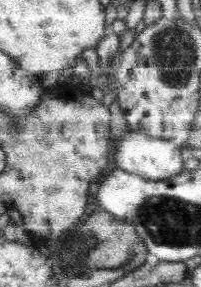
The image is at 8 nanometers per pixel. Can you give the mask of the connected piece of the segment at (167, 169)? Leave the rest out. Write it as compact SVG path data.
M129 131L120 138L117 146L113 146L112 161L116 169L137 174L141 178L159 180L182 173L184 168L182 147L173 139L153 138L135 131Z

